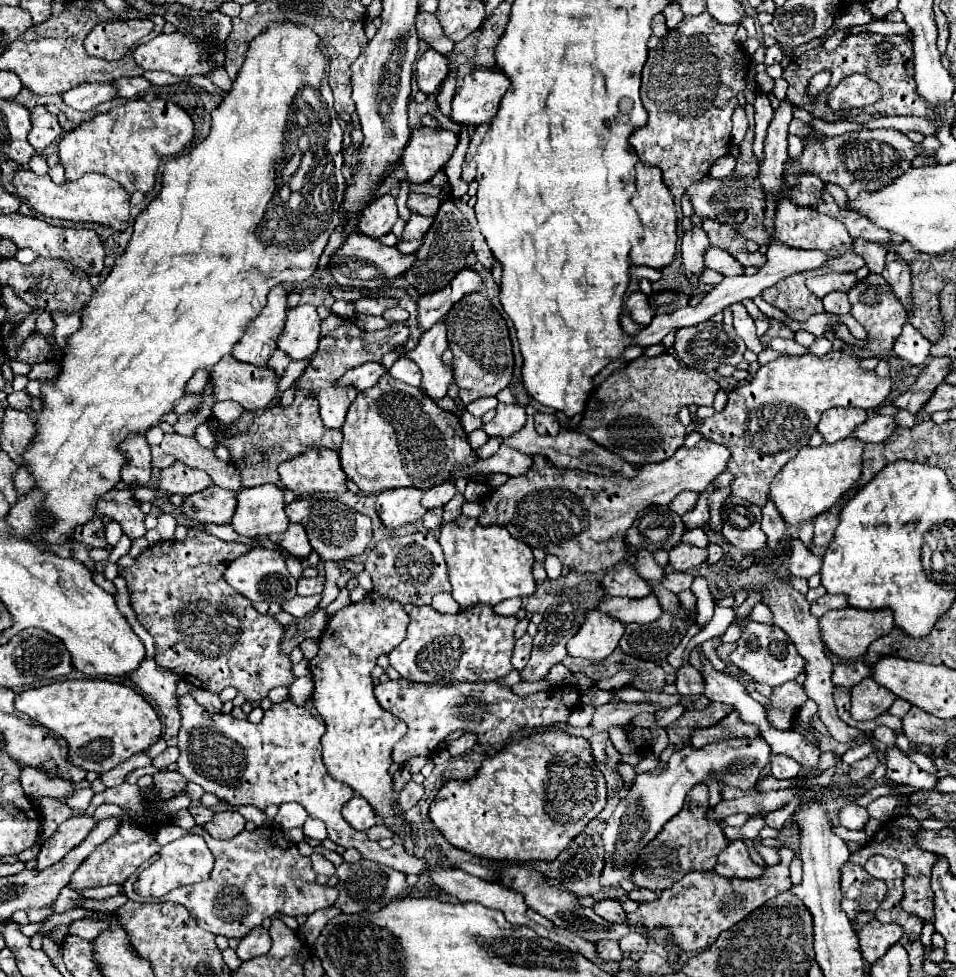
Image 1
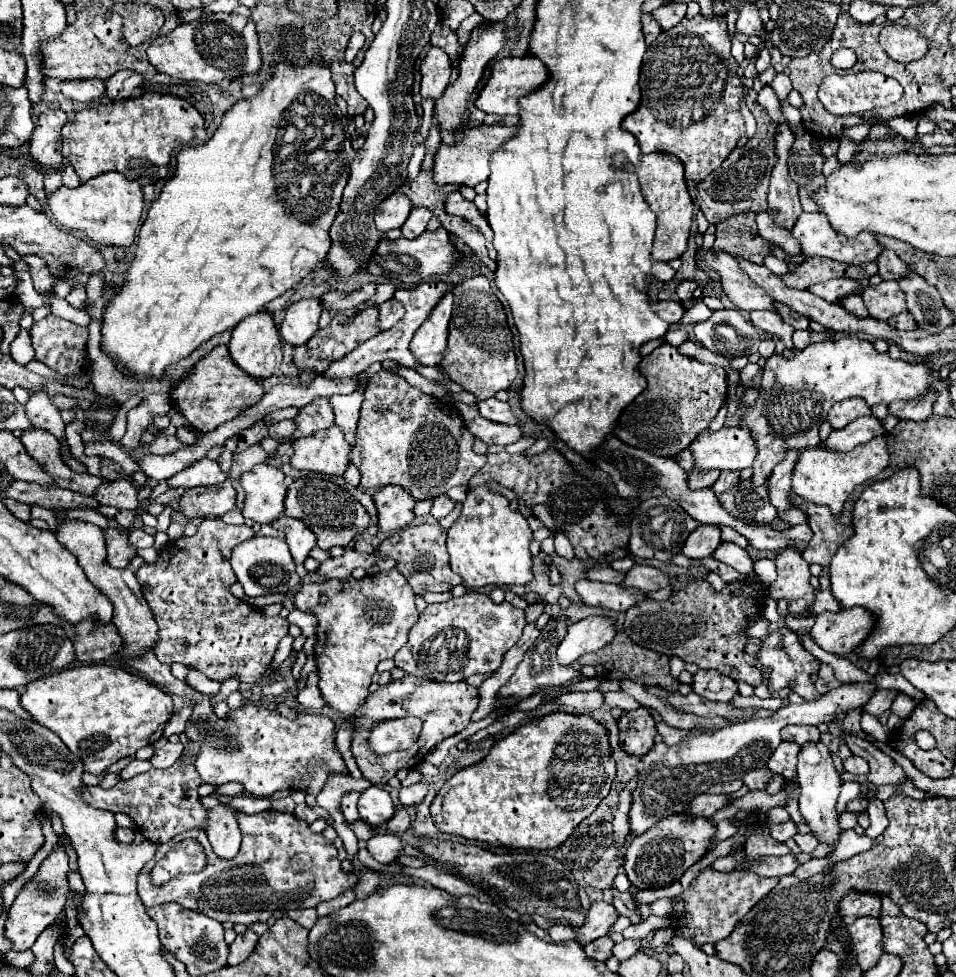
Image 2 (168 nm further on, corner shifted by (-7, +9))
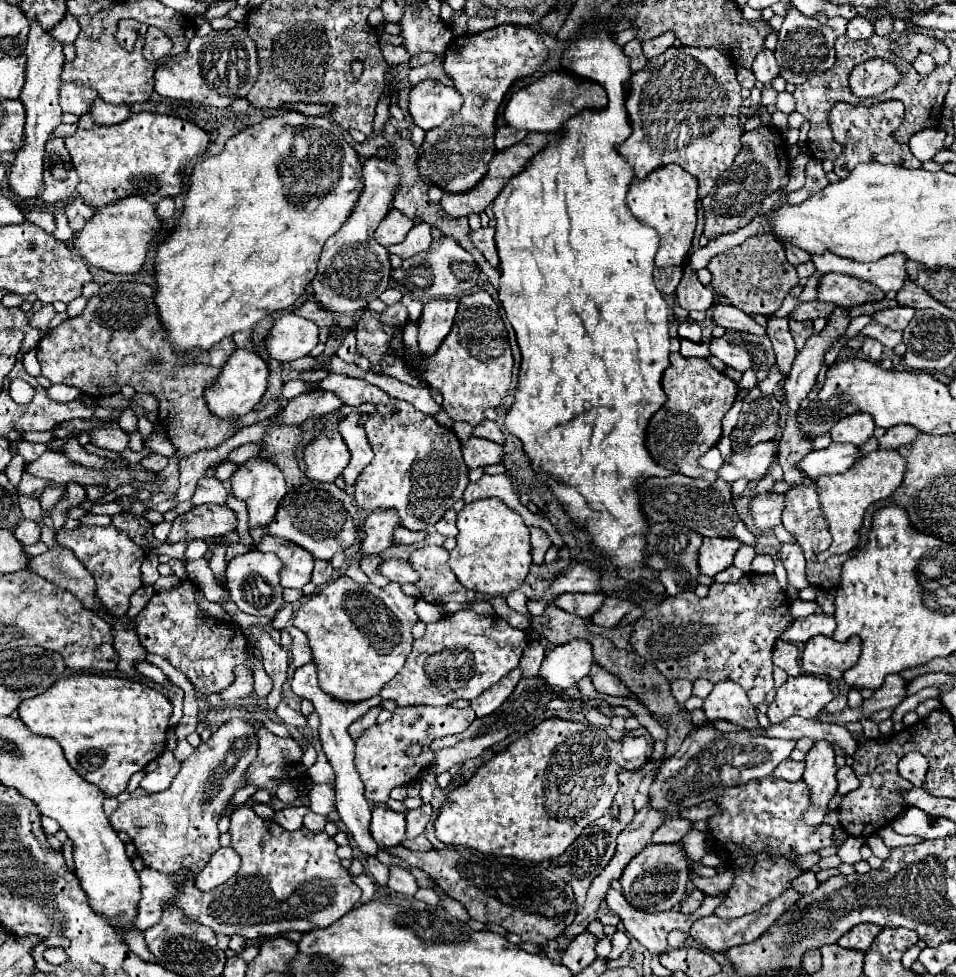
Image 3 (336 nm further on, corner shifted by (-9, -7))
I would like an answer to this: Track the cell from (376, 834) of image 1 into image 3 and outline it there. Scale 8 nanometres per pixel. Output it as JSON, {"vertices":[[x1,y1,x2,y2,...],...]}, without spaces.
{"vertices":[[425,834,417,836,415,840,403,840,401,844,403,844,405,848,409,848,409,850,419,850,419,852,429,852,429,850,433,850,433,844,427,840]]}

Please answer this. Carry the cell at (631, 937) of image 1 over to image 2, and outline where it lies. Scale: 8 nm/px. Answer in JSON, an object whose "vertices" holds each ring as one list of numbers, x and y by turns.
{"vertices":[[623,940,623,942,619,942,619,944,613,946,613,956,617,956,619,960,627,960,639,948,641,948,641,940]]}

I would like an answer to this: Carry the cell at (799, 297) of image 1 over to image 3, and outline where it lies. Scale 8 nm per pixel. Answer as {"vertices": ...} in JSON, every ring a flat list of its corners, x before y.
{"vertices":[[825,274,821,278,817,294,819,294,819,300,833,302,843,308,855,308,855,306,885,298,885,292,881,288,875,288,865,280,843,276,843,274]]}

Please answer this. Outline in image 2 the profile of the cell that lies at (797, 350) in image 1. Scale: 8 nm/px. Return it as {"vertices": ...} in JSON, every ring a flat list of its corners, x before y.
{"vertices":[[759,310,759,312,751,312,749,318,751,318,751,322,753,322,759,330,777,336,777,338,785,344,787,349,794,349,792,342,793,326,789,326,787,322,783,322,783,318,781,318,779,314,769,312,769,310]]}

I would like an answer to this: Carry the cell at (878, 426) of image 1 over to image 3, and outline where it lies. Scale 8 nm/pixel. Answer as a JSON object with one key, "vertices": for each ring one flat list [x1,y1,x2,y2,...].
{"vertices":[[831,444,825,450,813,450,803,456,795,468,809,480,817,480,825,474,839,474,849,470,861,458,859,448,853,444]]}

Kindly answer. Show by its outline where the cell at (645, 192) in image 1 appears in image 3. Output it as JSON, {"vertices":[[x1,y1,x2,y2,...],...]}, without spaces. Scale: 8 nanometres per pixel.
{"vertices":[[669,164,657,168,645,180,633,180,627,192,627,206,631,214,657,230,659,250,655,254,655,266,681,266,691,248,695,224,697,224,697,180,683,168]]}

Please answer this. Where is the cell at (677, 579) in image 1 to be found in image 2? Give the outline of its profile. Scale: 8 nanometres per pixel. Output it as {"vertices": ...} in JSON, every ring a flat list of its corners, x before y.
{"vertices":[[635,564,627,572,627,578,623,582,623,586,635,586,643,592,655,592,655,590,661,590,669,584,671,584,671,578,667,574,663,574,659,568,643,566,643,564]]}

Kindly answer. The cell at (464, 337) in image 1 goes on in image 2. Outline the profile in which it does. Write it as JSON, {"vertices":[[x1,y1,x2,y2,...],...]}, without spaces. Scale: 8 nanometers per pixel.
{"vertices":[[485,276,465,278,453,290,455,308,449,324,449,344,441,366,453,382,473,392,477,400,487,400,499,390,509,390,517,376,517,360,513,350,513,334,507,324,505,310]]}

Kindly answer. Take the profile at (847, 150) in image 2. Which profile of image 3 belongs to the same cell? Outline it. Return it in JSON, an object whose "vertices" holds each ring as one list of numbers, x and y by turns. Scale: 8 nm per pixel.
{"vertices":[[897,100,881,102,875,106,851,106,851,104,837,104,829,112,829,126,833,130,833,140,843,146,843,154,835,162,835,174,845,178,855,164,859,162,881,162,881,164,899,164,907,168,919,168,921,162,911,154,909,146,899,146,893,138,893,132,903,122,903,104]]}

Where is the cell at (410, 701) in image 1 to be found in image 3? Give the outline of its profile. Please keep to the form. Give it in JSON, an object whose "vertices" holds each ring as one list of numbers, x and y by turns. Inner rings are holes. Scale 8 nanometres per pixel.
{"vertices":[[455,706,395,708,391,720,387,720,385,724,375,724,357,740,355,766,365,784,365,798,373,804,385,804,389,792,395,786,405,786,413,782,415,776,431,764,433,752,429,744,435,738,463,732,473,720,475,720,475,712,471,708,455,708],[411,744,421,744,423,748,423,752,415,758,407,756,407,748]]}

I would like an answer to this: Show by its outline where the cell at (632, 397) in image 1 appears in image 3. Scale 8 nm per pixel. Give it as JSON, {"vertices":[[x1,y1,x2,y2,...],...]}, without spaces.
{"vertices":[[677,352,671,354,671,366,663,374,663,390,669,400,647,428,647,448,653,460,671,472,705,478,713,484,717,474,699,468,699,458,719,442,721,420,737,398,737,384,723,372,717,372,707,360,685,358]]}

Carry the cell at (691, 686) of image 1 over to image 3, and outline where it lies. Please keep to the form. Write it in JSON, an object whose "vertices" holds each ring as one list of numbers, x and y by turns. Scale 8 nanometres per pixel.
{"vertices":[[719,682,713,686,713,692,705,698,703,710,709,722,727,720,743,728,759,728,757,714,759,710,749,704,747,692,735,682]]}

